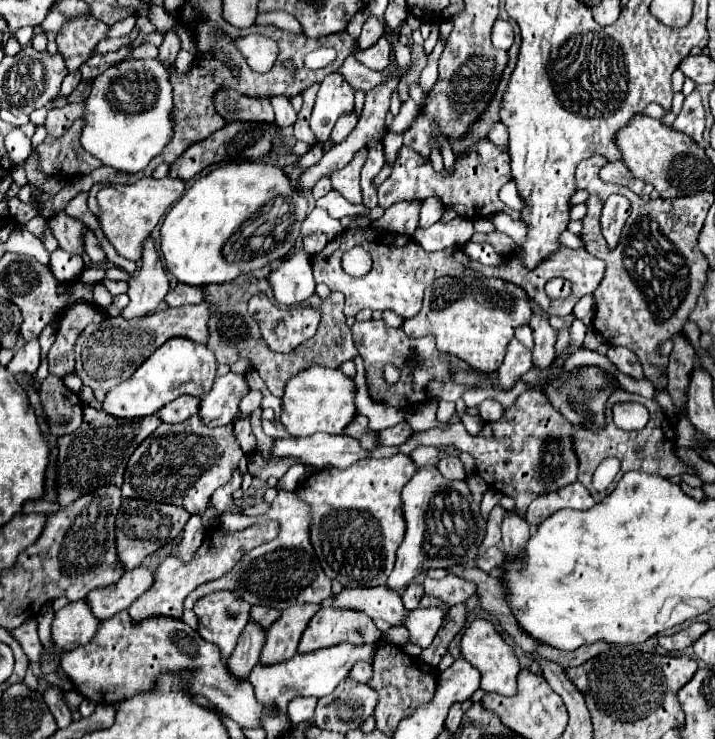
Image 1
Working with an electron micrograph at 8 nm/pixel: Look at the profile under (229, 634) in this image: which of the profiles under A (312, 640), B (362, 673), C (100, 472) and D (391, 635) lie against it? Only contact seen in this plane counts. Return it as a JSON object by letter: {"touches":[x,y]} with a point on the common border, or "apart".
{"A":"apart","B":"apart","C":"apart","D":"apart"}

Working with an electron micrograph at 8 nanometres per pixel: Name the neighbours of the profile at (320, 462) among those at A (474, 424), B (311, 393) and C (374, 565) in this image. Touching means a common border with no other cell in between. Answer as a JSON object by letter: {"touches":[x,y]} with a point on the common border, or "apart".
{"A":"apart","B":{"touches":[316,432]},"C":{"touches":[337,466]}}

